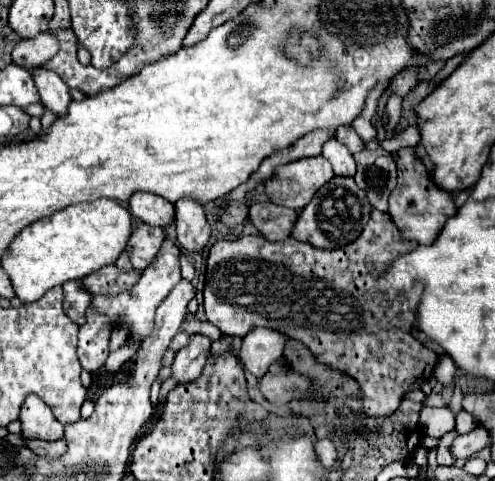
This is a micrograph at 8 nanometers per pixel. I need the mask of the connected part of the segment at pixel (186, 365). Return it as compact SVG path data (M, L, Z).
M192 334L188 346L180 348L180 352L176 354L176 360L172 364L172 376L184 384L184 382L192 382L200 376L206 356L210 352L210 344L212 340L204 334Z

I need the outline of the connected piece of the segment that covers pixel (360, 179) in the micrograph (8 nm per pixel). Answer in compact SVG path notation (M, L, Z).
M376 148L358 152L354 158L358 166L354 176L356 184L366 190L368 200L376 210L388 212L388 196L396 186L396 162L390 152Z

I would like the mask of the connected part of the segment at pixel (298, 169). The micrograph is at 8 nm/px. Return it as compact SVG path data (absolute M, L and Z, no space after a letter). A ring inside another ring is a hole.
M324 156L302 158L278 166L274 176L264 182L264 192L272 204L298 210L304 208L316 190L332 178L332 166Z

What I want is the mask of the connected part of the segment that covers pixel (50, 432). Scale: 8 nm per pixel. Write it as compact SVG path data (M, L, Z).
M34 394L26 398L22 410L20 410L20 422L22 422L22 436L24 438L40 438L40 440L60 440L64 438L64 426L56 422L52 410L40 402Z

